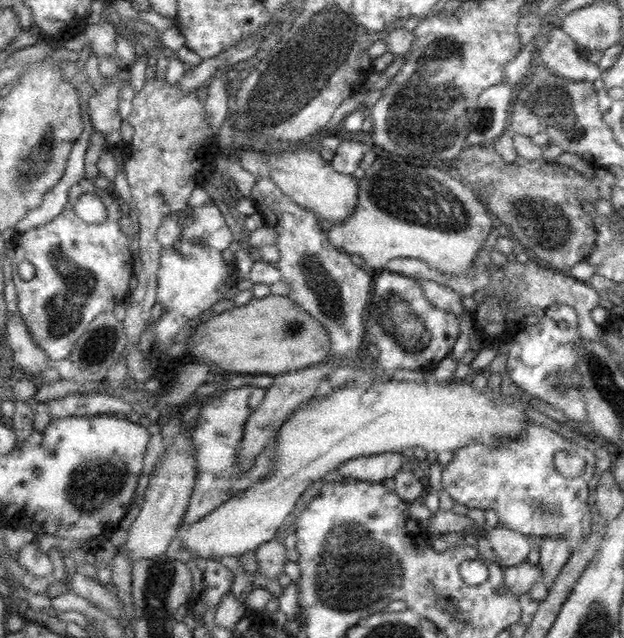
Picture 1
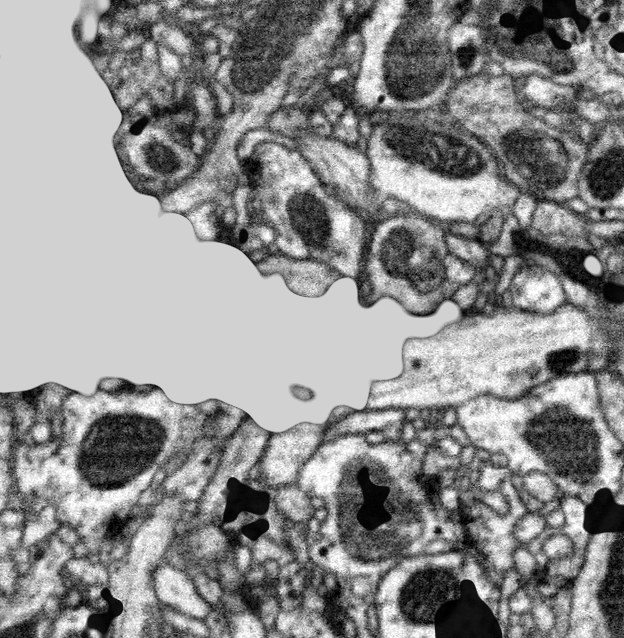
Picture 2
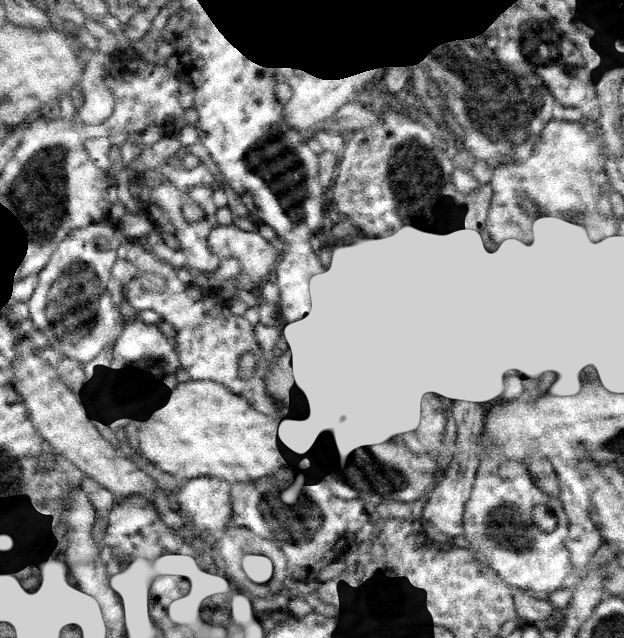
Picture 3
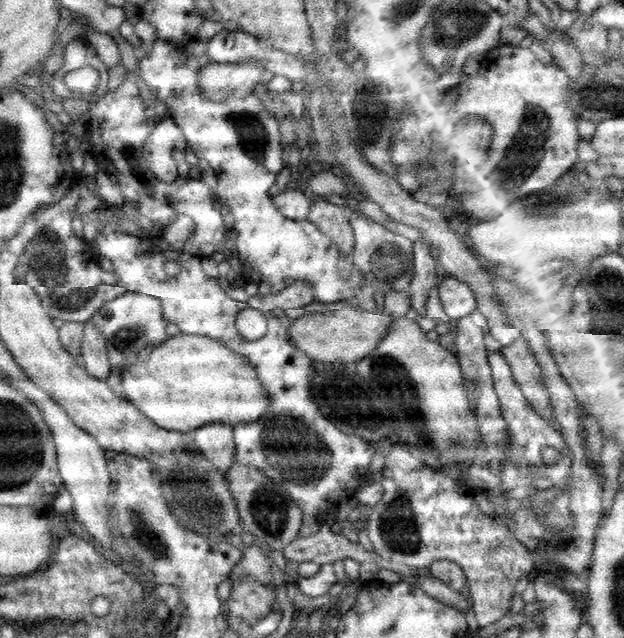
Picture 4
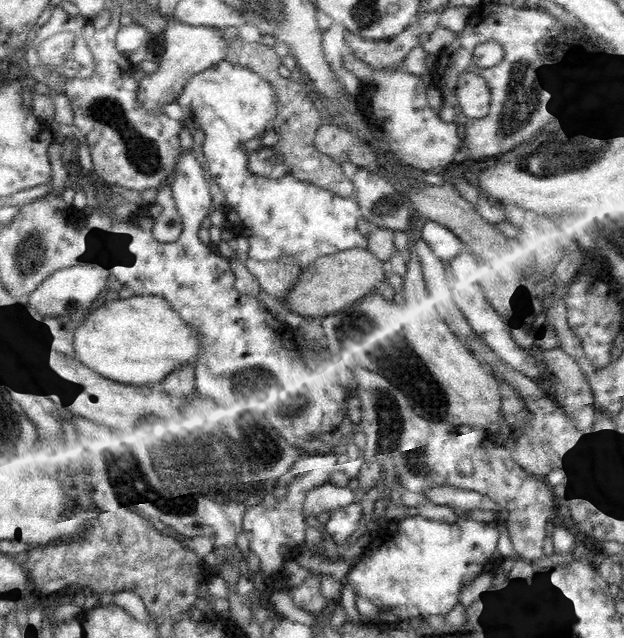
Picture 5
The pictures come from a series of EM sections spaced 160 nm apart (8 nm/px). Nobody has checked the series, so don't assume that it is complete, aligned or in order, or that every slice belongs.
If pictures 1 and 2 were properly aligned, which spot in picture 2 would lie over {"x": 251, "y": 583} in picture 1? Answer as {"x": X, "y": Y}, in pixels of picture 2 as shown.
{"x": 279, "y": 540}

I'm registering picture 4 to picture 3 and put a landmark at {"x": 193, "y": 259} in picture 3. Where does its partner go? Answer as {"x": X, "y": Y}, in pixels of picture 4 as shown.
{"x": 158, "y": 214}

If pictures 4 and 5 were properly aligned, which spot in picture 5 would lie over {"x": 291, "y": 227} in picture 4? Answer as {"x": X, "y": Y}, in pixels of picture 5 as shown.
{"x": 281, "y": 182}

